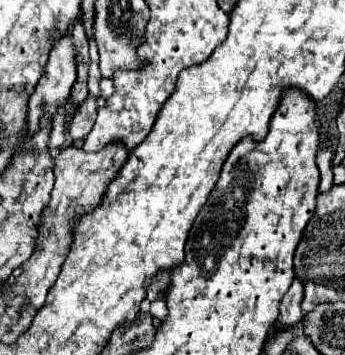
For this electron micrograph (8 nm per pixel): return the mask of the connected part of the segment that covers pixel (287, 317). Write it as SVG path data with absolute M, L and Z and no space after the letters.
M296 278L280 302L280 314L276 318L272 332L282 330L282 328L292 328L302 320L304 314L300 310L300 302L302 302L302 282Z

